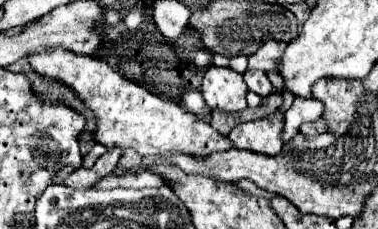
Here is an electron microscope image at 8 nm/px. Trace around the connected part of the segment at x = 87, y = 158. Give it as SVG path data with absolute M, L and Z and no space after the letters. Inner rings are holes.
M95 144L95 146L93 146L93 148L91 148L91 150L89 150L89 152L83 156L83 166L85 166L85 168L93 168L95 160L97 160L97 158L99 158L99 156L101 156L105 150L107 150L105 146L101 148L99 144Z

